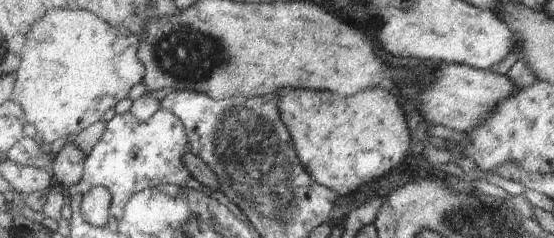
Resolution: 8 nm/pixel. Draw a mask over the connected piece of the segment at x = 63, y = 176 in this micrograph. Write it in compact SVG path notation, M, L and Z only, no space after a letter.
M74 142L67 143L56 154L53 170L57 187L67 188L81 181L85 169L87 154Z

